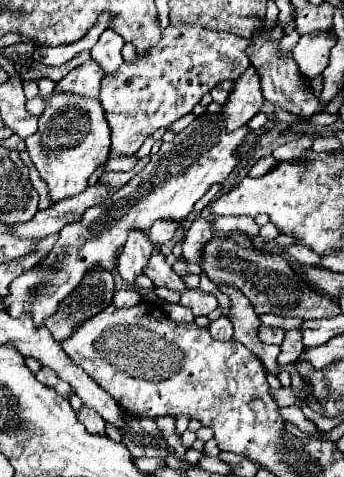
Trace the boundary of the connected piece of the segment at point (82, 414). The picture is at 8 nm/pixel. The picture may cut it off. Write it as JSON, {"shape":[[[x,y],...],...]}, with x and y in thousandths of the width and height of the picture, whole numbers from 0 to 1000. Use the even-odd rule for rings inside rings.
{"shape":[[[241,853],[230,866],[224,866],[224,878],[247,891],[247,899],[270,912],[305,912],[305,878],[294,878],[294,870],[282,870],[276,862],[259,862],[253,853]]]}

